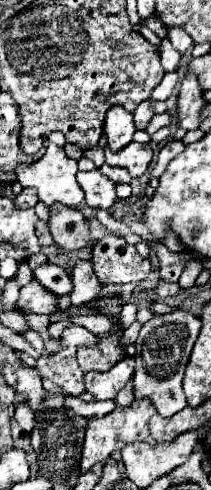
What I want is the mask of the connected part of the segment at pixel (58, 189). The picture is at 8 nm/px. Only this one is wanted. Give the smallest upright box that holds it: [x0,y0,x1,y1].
[17,145,85,209]

